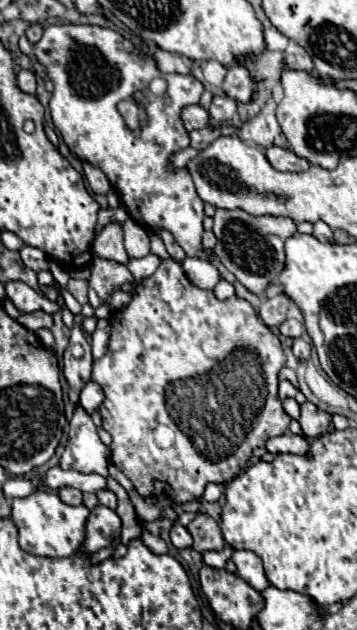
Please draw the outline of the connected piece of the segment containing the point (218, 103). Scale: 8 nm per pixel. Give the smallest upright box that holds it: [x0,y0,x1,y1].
[208,96,238,122]

